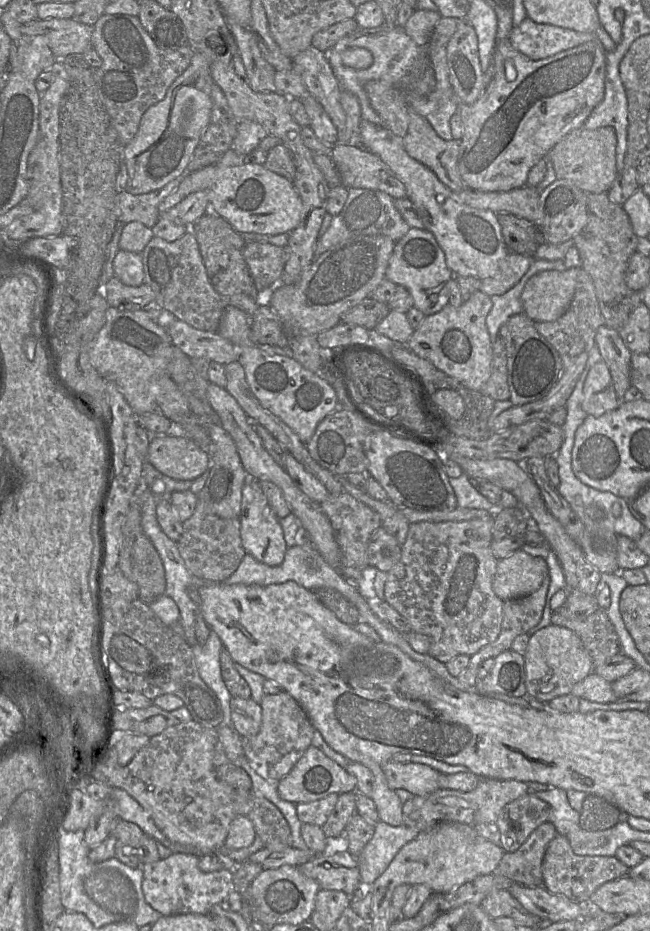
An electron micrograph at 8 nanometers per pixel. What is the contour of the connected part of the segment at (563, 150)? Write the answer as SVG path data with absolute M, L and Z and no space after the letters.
M583 126L563 137L544 159L552 162L557 179L568 180L587 194L602 193L612 186L617 176L616 144L614 128L587 129Z

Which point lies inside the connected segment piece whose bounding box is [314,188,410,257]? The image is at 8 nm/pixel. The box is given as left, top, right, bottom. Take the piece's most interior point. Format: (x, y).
(366, 212)

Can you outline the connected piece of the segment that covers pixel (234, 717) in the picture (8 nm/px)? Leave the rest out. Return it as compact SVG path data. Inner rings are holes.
M232 697L230 701L232 727L241 737L255 736L261 726L262 709L254 700Z

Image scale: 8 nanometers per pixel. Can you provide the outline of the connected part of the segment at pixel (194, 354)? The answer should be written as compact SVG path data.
M178 319L166 330L172 344L191 359L207 359L226 365L238 360L241 355L241 348L222 337L218 331L198 330Z

